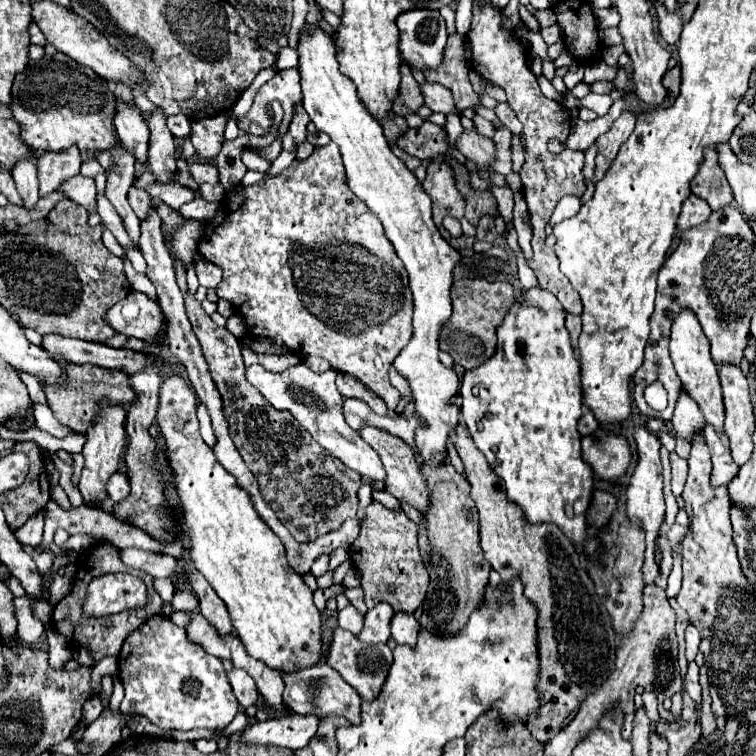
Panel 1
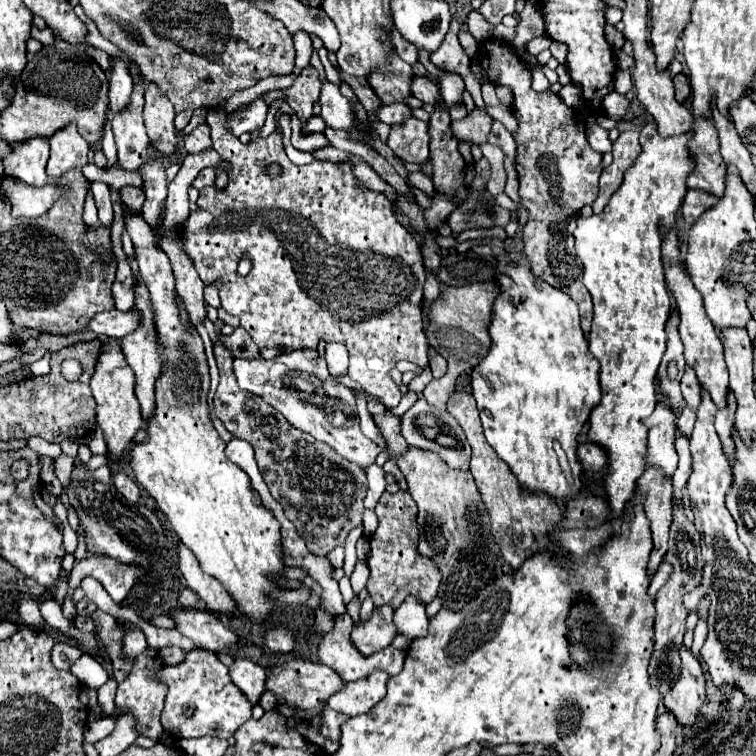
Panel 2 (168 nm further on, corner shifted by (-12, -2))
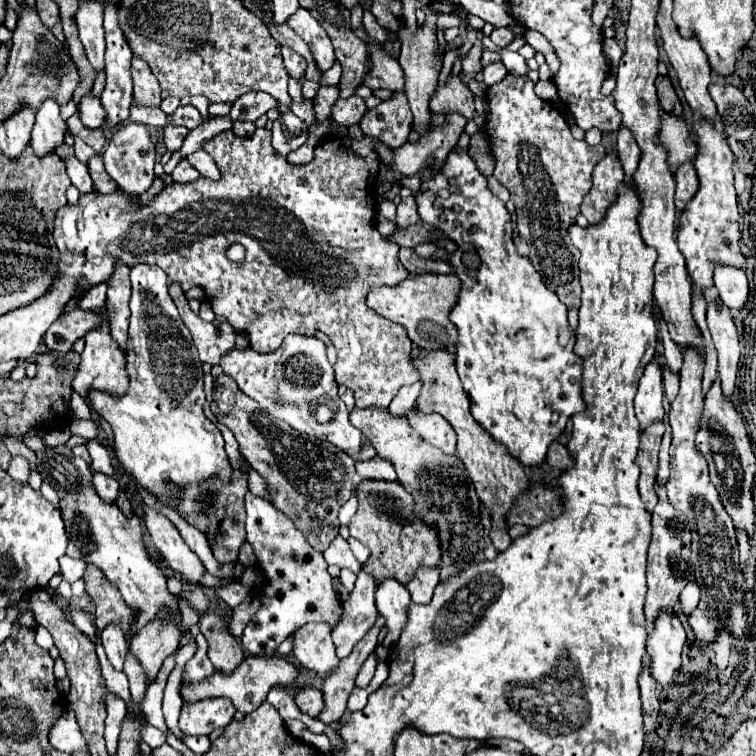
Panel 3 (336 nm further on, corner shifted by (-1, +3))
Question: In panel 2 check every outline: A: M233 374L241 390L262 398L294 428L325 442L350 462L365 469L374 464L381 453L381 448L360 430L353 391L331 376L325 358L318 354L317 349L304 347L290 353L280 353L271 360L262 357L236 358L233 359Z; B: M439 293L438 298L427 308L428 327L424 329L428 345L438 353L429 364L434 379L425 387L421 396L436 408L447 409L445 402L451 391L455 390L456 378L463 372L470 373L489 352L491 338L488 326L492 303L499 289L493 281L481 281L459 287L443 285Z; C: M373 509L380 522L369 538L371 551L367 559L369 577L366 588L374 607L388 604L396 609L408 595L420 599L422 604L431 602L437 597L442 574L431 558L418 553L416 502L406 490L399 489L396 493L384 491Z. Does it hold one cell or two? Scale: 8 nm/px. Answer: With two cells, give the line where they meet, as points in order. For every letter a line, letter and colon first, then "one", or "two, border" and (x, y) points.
A: one
B: two, border (438, 355), (444, 359), (446, 371), (440, 377), (434, 379)
C: one

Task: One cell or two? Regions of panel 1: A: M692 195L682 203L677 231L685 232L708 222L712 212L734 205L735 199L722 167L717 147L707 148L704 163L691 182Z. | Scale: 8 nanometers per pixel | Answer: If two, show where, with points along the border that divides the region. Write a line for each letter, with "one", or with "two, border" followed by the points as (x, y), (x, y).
A: two, border (693, 193), (702, 199), (712, 211)

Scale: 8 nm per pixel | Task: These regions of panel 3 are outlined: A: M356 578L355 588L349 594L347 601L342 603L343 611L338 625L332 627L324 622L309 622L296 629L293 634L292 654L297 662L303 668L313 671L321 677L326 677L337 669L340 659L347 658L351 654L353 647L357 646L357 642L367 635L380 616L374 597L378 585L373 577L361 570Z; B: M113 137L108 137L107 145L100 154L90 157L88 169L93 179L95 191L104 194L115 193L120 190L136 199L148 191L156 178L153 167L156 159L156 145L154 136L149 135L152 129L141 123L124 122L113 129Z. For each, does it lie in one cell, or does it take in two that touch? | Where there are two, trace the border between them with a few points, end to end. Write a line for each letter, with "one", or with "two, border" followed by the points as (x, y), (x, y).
A: two, border (334, 627), (331, 630), (331, 640), (334, 645), (335, 655), (339, 660)
B: two, border (101, 153), (104, 169), (118, 189)

